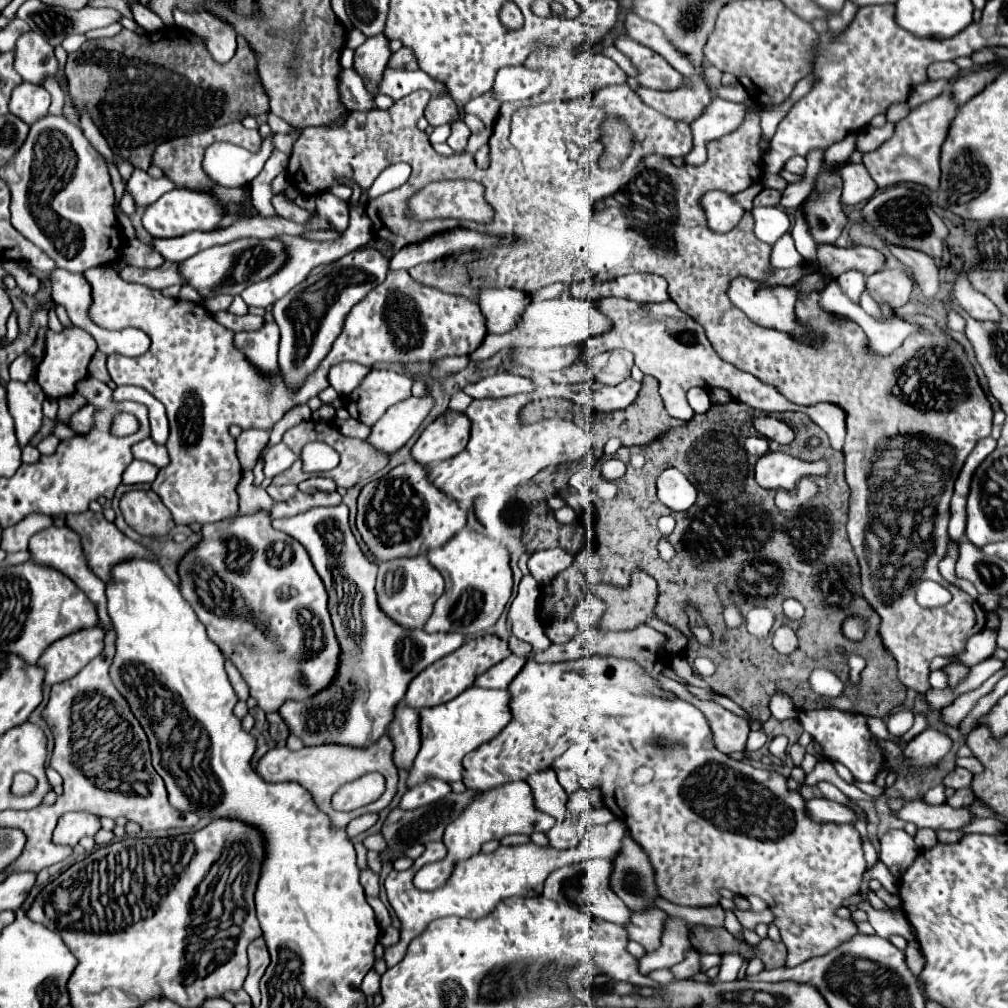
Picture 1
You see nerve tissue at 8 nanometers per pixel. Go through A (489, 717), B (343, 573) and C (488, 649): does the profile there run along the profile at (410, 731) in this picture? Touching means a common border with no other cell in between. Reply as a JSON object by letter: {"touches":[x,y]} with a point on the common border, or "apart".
{"A":{"touches":[420,740]},"B":{"touches":[393,715]},"C":{"touches":[410,706]}}

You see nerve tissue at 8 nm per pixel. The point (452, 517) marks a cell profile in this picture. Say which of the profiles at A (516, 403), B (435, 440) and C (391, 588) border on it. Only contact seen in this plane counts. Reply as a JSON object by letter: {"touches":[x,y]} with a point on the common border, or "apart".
{"A":{"touches":[441,490]},"B":{"touches":[420,463]},"C":{"touches":[401,557]}}

